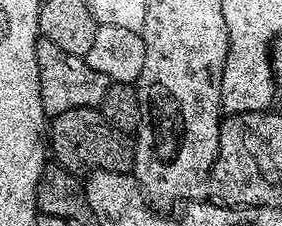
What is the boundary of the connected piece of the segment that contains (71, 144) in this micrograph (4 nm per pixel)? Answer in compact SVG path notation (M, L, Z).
M94 107L53 114L48 125L48 149L57 164L75 175L81 174L81 169L130 173L134 168L133 140L122 130L109 125Z

